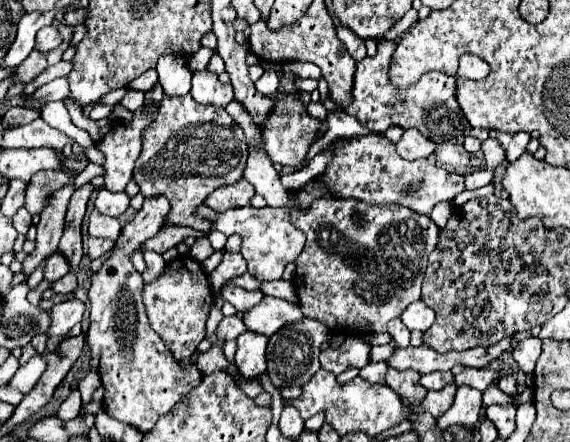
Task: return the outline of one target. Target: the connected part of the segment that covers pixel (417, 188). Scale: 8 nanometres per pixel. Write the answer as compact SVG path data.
M366 134L354 138L352 142L334 142L336 148L334 160L328 164L324 174L296 192L300 206L310 206L316 196L336 196L336 198L358 198L364 202L394 202L408 206L416 212L430 214L434 204L442 200L454 200L456 194L464 190L464 178L456 172L448 172L436 164L430 164L428 158L408 162L398 156L396 144L390 142L384 134Z

